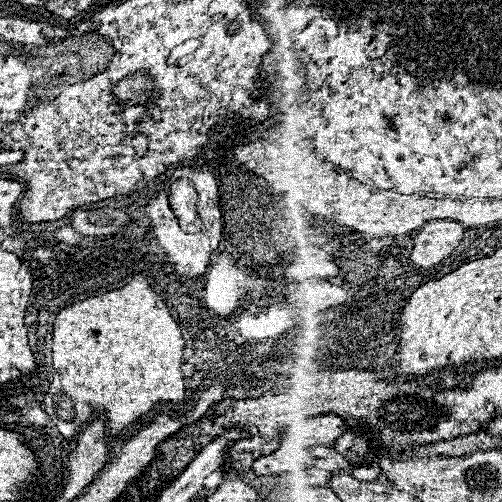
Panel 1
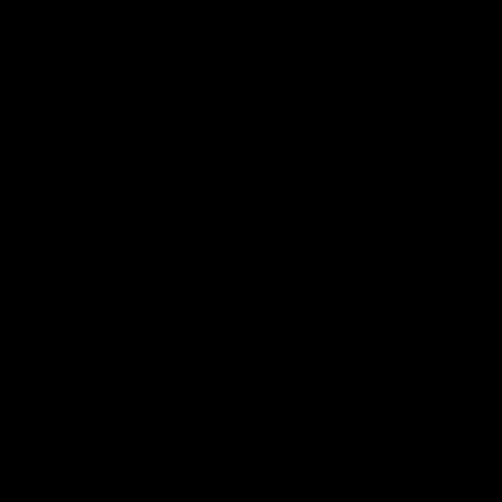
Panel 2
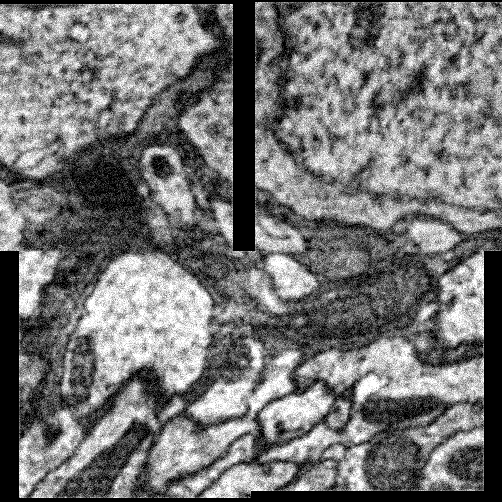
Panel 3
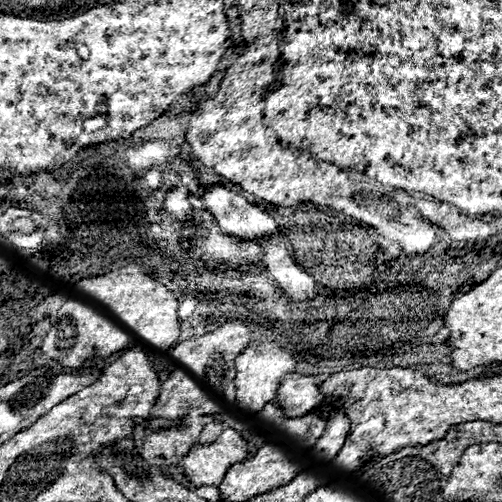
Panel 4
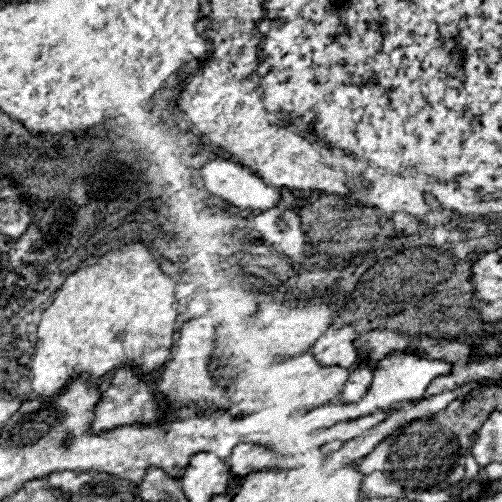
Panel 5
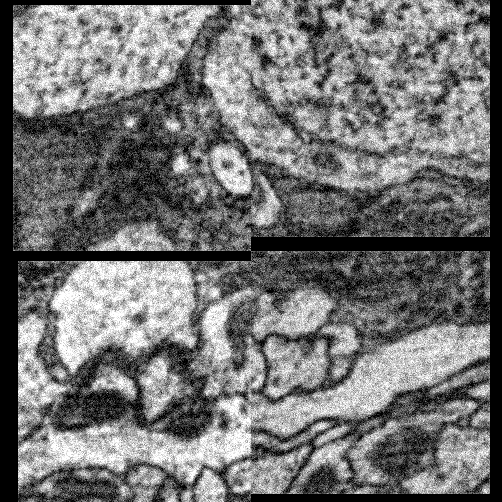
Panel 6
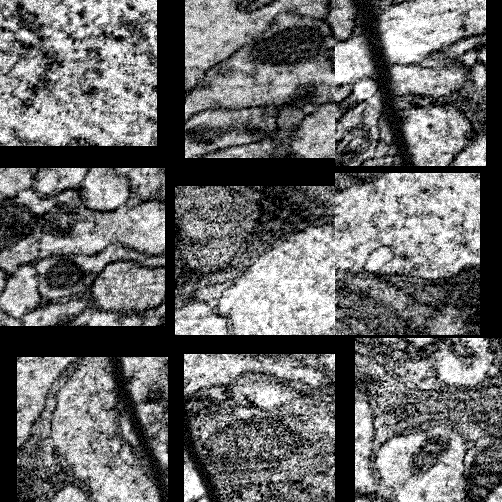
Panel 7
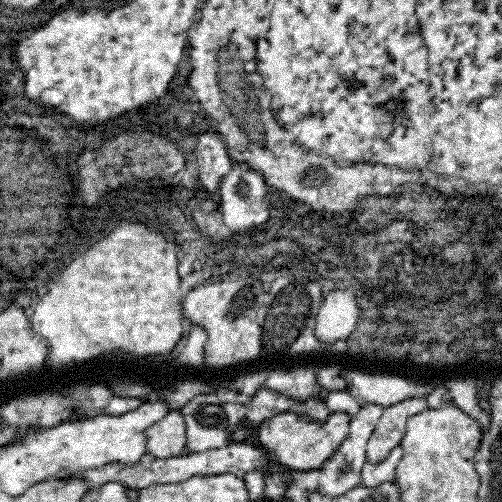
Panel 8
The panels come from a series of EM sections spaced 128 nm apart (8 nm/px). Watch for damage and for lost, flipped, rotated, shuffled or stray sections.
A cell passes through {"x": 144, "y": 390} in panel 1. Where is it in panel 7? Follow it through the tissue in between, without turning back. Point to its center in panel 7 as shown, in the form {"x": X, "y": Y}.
{"x": 307, "y": 291}

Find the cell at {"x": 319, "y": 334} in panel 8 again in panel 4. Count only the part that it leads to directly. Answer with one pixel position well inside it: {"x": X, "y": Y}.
{"x": 261, "y": 369}

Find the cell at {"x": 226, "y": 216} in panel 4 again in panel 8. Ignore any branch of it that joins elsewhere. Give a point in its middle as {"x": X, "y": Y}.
{"x": 213, "y": 162}

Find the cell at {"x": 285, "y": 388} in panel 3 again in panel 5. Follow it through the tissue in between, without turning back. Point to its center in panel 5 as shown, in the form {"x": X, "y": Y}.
{"x": 338, "y": 350}

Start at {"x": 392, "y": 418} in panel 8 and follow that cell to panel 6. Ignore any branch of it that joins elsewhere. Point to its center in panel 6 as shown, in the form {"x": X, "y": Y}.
{"x": 395, "y": 449}

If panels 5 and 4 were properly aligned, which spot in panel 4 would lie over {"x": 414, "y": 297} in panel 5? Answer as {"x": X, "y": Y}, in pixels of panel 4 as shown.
{"x": 402, "y": 332}

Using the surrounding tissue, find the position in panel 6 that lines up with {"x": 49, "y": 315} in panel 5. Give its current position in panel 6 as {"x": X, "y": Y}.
{"x": 66, "y": 304}

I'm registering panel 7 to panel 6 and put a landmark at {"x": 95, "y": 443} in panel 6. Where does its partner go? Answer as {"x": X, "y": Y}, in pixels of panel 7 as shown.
{"x": 265, "y": 84}

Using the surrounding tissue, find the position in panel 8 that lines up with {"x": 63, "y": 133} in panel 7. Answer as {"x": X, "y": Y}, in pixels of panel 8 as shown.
{"x": 427, "y": 162}

